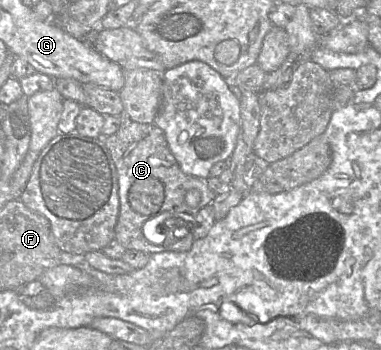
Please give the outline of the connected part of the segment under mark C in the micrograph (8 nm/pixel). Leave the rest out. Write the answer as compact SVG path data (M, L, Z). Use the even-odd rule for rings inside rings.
M125 117L119 130L105 137L105 144L118 173L120 208L114 239L126 249L147 254L189 251L195 241L189 227L200 209L211 204L216 196L216 193L208 187L206 179L182 171L169 148L164 131L154 123L138 123ZM170 213L179 218L176 218L176 222L183 221L186 225L179 225L177 232L171 235L171 242L168 245L151 243L144 235L145 223L160 215L163 217L159 223L166 223Z

